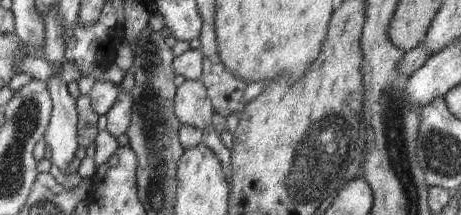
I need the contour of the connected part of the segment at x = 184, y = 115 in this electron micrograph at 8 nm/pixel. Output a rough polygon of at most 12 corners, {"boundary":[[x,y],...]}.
{"boundary":[[200,80],[176,88],[174,111],[181,125],[201,132],[214,108]]}

